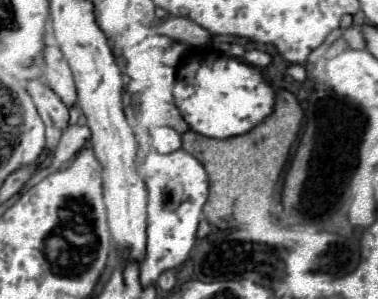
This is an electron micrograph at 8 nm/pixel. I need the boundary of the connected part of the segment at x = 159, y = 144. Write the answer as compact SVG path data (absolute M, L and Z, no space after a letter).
M153 127L151 131L151 147L159 153L173 153L181 149L181 135L171 127Z

